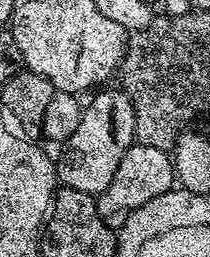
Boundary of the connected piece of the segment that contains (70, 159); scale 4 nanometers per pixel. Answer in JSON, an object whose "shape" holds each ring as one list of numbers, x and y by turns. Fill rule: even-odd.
{"shape":[[100,90,95,93,96,97,93,98,92,101,85,103,83,105,84,113,82,114,82,118,78,122,78,130,74,130,74,134,70,134,70,138,68,140,63,141,62,147,64,148,60,152,60,160,55,161,56,166,56,174,59,180,59,183,66,188,73,188,74,190,82,190,86,194,90,194,91,196,97,197,100,193,106,190,106,186,110,186,110,181,114,179,114,170,118,170,118,162,122,162,122,154,126,154,126,150,133,144,136,138,136,127,134,126,134,106,130,102,130,98,125,94,122,90,116,90,116,92,102,92,106,90]]}

